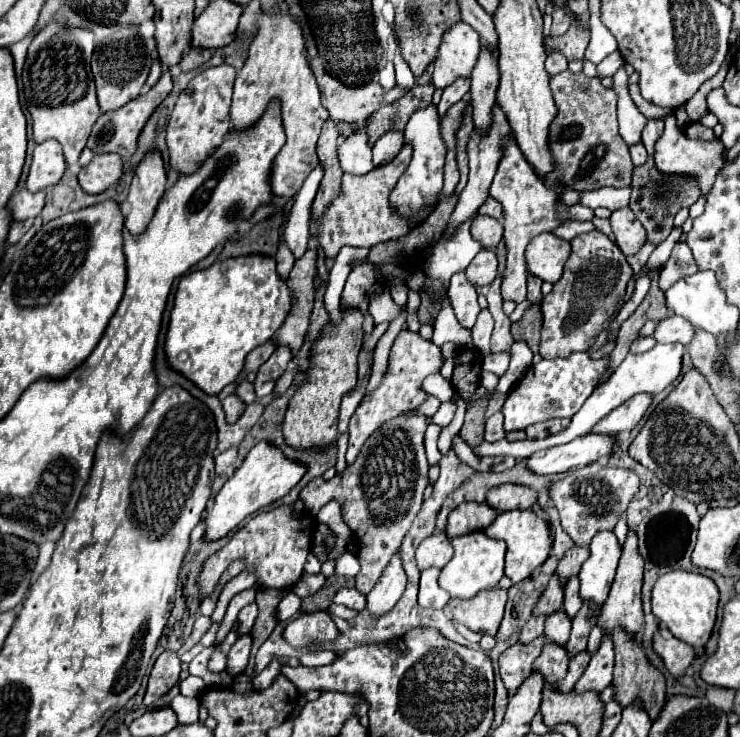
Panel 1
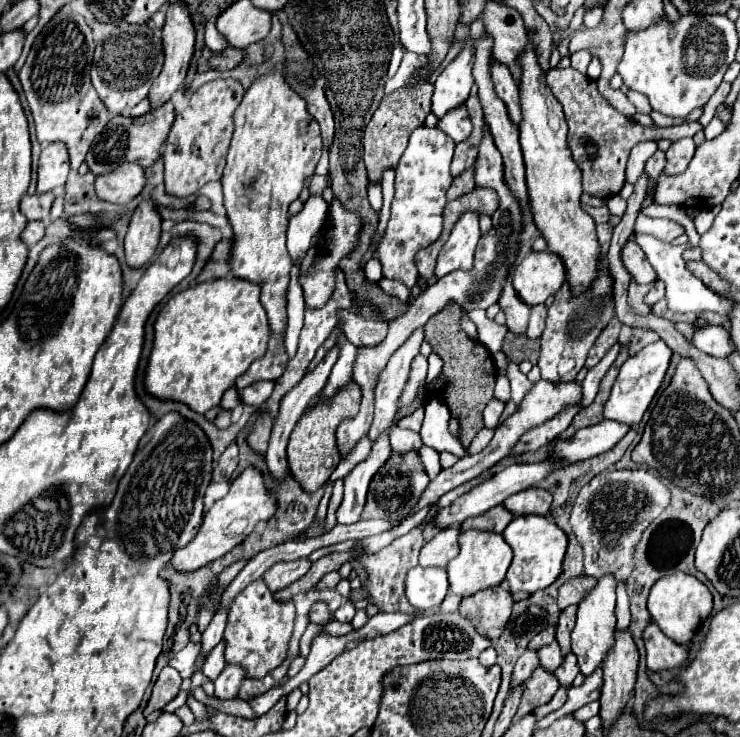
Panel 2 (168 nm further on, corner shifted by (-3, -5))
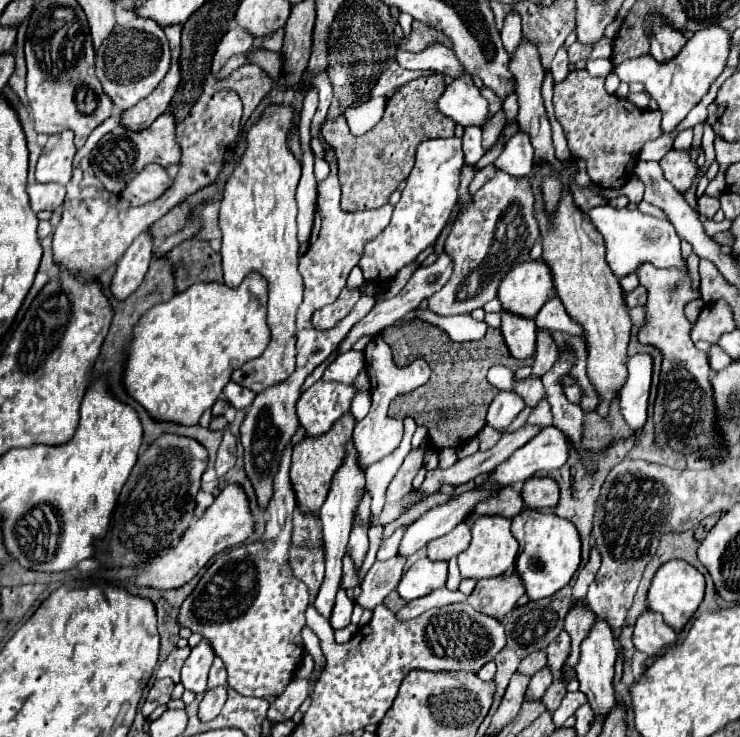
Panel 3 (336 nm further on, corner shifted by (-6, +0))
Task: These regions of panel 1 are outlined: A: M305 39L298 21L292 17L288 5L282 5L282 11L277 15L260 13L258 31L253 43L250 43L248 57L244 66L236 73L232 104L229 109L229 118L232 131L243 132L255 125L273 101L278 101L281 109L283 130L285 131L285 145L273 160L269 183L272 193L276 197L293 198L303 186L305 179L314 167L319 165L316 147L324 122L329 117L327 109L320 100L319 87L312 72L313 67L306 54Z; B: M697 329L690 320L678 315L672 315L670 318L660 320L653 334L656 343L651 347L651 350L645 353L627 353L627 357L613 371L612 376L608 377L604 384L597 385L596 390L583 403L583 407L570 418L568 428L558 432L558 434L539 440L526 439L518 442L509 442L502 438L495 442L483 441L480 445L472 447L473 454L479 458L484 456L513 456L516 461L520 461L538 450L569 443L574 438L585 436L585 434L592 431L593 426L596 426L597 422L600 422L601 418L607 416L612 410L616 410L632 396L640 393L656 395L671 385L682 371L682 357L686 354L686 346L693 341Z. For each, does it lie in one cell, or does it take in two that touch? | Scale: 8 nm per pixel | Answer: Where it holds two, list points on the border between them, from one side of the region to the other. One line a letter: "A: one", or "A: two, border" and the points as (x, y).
A: one
B: two, border (656, 342), (679, 342), (685, 346)

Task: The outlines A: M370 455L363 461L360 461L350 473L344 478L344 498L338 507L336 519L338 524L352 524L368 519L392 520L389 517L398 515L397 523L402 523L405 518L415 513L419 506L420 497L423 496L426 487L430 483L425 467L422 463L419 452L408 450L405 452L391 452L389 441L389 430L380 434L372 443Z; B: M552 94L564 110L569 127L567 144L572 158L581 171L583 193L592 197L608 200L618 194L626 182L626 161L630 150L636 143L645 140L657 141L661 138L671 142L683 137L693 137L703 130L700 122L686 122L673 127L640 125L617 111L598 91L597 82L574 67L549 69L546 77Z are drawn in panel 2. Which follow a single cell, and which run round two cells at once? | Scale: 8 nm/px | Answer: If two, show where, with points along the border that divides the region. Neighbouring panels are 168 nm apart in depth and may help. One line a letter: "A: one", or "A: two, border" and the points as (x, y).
A: two, border (391, 452), (370, 479), (360, 512), (361, 519)
B: one

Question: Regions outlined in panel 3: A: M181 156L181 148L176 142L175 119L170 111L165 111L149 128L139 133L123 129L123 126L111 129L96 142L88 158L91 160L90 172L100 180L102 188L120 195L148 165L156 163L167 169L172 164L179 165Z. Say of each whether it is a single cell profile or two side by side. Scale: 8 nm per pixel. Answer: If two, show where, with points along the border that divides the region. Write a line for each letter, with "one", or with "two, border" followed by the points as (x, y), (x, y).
A: one

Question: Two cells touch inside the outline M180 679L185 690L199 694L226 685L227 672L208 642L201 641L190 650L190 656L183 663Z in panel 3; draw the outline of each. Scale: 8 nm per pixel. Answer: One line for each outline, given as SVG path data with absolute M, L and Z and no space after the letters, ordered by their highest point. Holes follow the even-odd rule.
M201 641L183 663L180 672L181 684L185 690L195 694L207 691L208 672L213 665L215 654L208 642Z
M219 657L214 658L213 665L208 672L207 691L217 686L226 685L227 672Z

